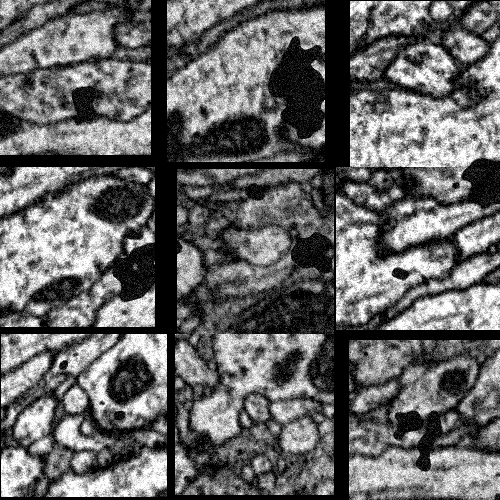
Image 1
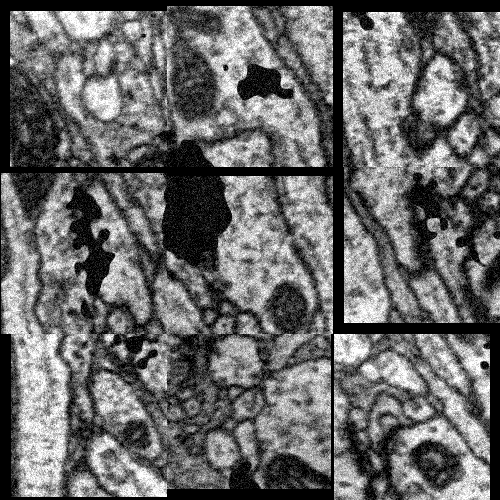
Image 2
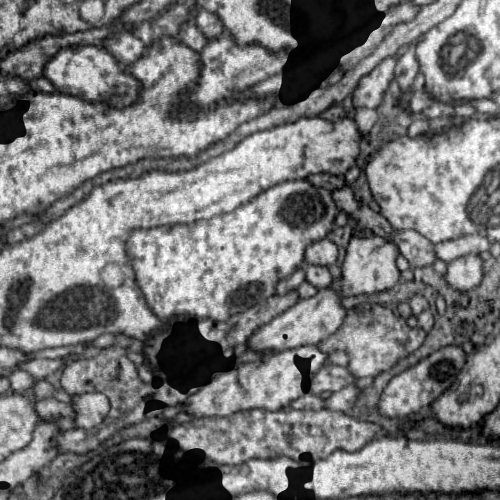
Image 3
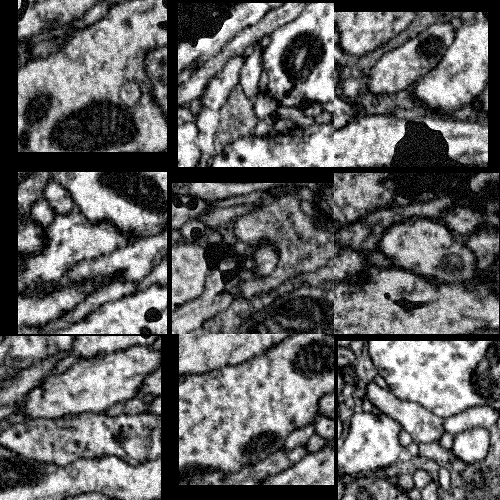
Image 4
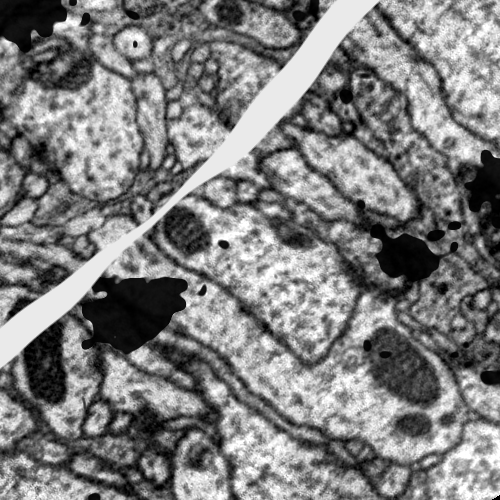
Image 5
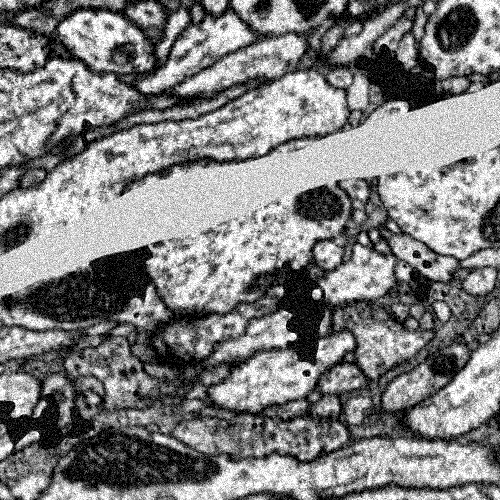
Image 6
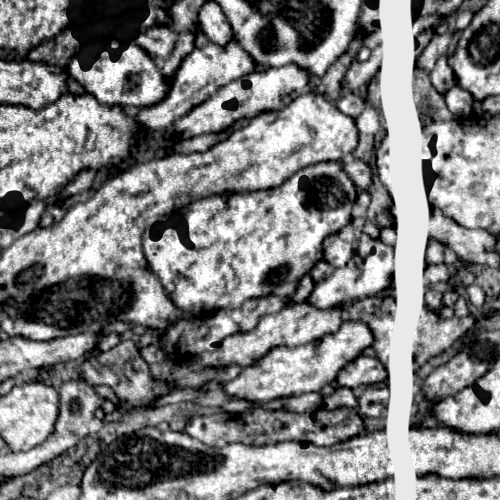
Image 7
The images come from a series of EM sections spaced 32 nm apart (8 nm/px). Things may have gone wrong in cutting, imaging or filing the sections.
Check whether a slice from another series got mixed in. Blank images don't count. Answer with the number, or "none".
none

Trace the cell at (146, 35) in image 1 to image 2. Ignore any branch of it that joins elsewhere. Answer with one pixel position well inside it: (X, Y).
(121, 328)

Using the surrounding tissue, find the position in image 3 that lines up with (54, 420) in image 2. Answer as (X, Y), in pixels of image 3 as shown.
(426, 455)

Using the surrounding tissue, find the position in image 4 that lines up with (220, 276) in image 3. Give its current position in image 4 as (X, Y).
(232, 427)

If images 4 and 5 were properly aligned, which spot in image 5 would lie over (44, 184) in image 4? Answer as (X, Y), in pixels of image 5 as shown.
(92, 438)

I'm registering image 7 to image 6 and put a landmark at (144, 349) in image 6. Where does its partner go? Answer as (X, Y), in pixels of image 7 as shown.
(152, 349)

